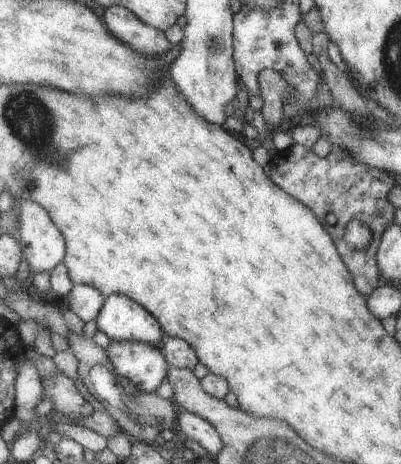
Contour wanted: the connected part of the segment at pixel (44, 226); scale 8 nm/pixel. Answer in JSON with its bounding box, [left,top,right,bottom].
[19,202,64,273]

